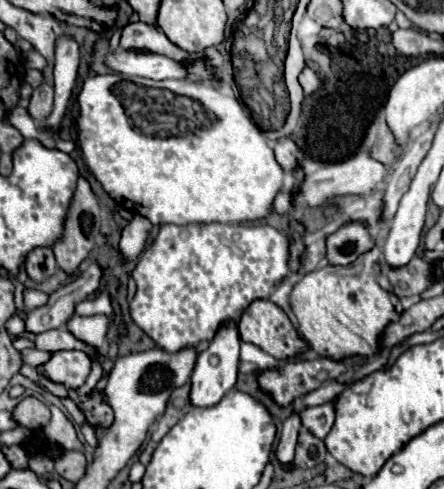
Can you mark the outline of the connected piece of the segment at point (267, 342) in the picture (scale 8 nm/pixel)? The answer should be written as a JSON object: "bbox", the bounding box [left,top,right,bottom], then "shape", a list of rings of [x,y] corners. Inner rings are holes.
{"bbox":[238,301,306,359],"shape":[[[254,301],[240,317],[238,321],[238,333],[240,339],[246,343],[252,343],[256,347],[260,347],[262,351],[266,351],[268,355],[276,357],[276,359],[288,359],[288,357],[296,357],[300,353],[306,351],[306,341],[298,335],[298,331],[294,329],[294,325],[290,323],[288,315],[272,301]]]}

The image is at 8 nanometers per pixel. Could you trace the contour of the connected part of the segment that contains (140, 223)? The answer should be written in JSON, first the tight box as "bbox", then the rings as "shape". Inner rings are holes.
{"bbox":[120,215,150,259],"shape":[[[134,215],[134,219],[124,227],[120,239],[120,253],[124,259],[136,259],[146,245],[146,237],[150,233],[150,221],[142,215]]]}

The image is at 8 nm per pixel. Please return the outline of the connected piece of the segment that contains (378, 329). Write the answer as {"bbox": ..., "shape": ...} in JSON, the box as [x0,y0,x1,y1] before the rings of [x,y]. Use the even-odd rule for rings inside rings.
{"bbox":[290,245,396,359],"shape":[[[376,245],[376,249],[372,249],[368,255],[362,255],[354,265],[348,265],[348,267],[328,265],[320,271],[304,275],[294,285],[294,289],[290,293],[290,305],[298,319],[298,331],[308,341],[308,345],[312,345],[314,353],[318,353],[320,357],[328,357],[328,359],[348,359],[348,355],[372,357],[382,351],[382,347],[380,347],[382,331],[388,327],[388,323],[392,323],[396,319],[396,311],[390,301],[390,293],[378,285],[376,267],[378,267],[380,255],[382,255],[382,251]]]}

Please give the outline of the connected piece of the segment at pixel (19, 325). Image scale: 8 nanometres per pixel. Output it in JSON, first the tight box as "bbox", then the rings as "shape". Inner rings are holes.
{"bbox":[6,315,36,341],"shape":[[[14,315],[14,317],[6,323],[6,329],[10,331],[10,335],[24,337],[24,339],[30,339],[30,341],[34,341],[34,337],[36,337],[36,335],[32,335],[30,331],[26,331],[26,325],[24,325],[24,321],[22,321],[18,315]]]}

